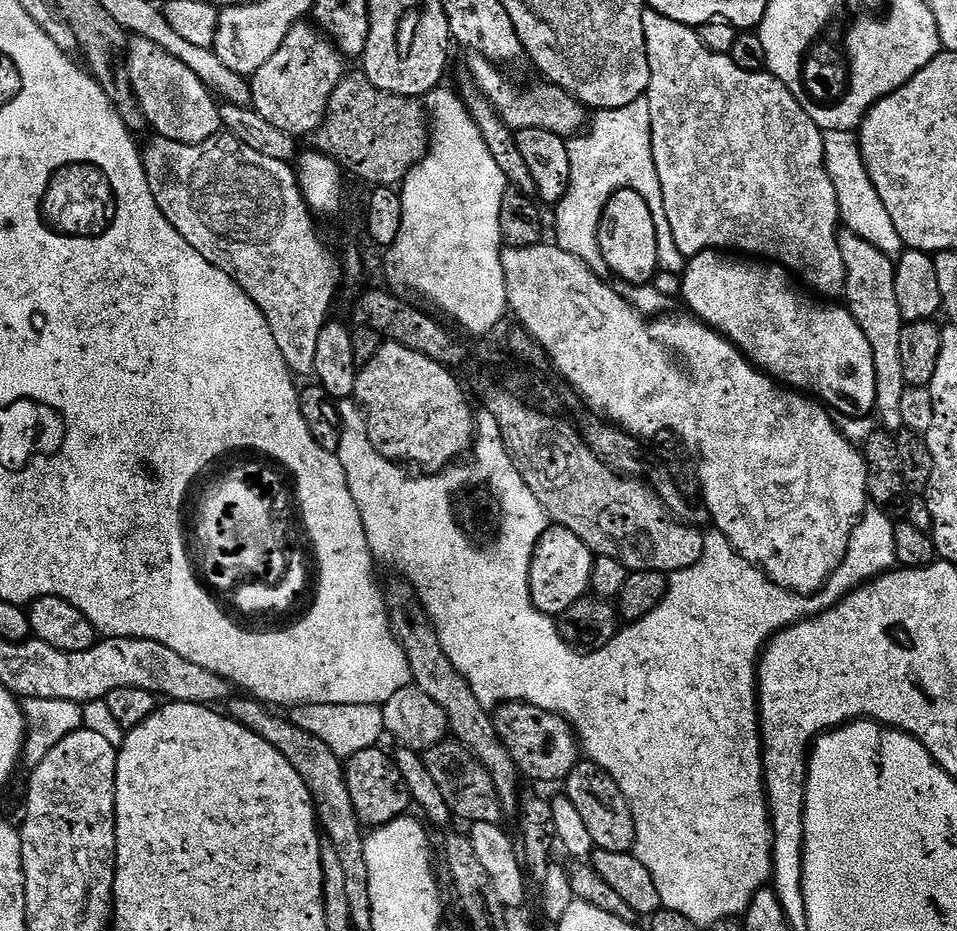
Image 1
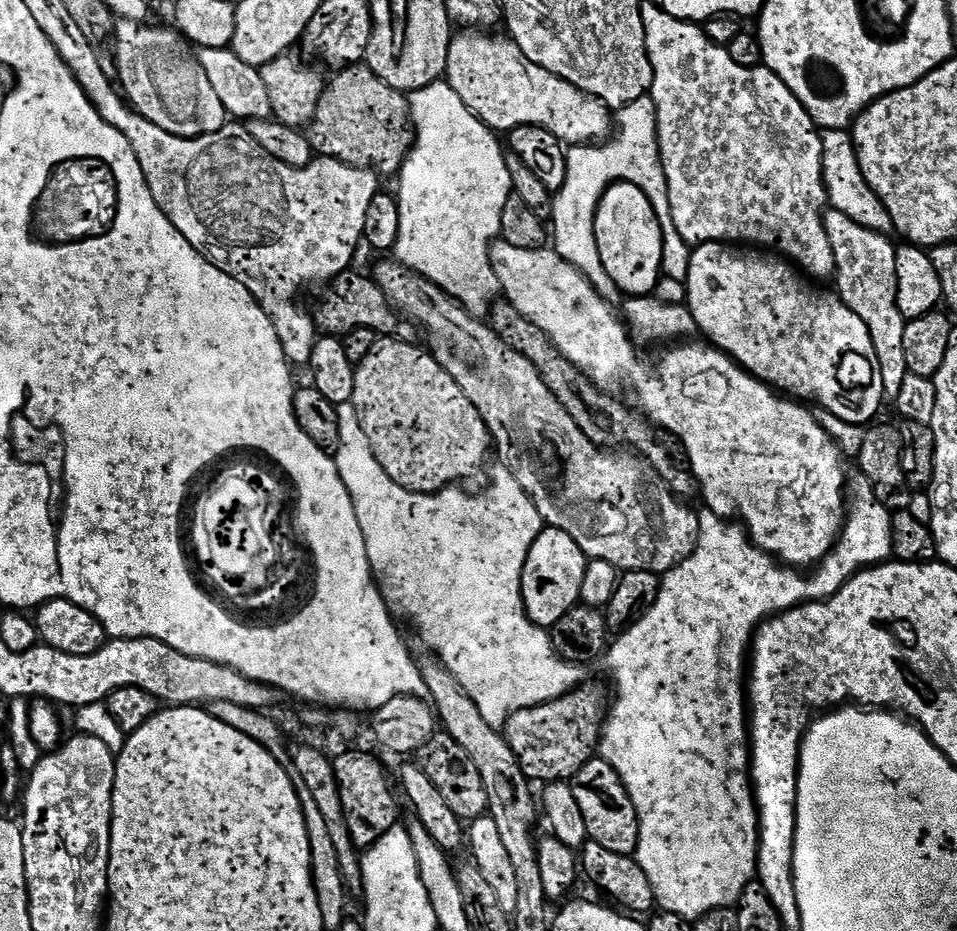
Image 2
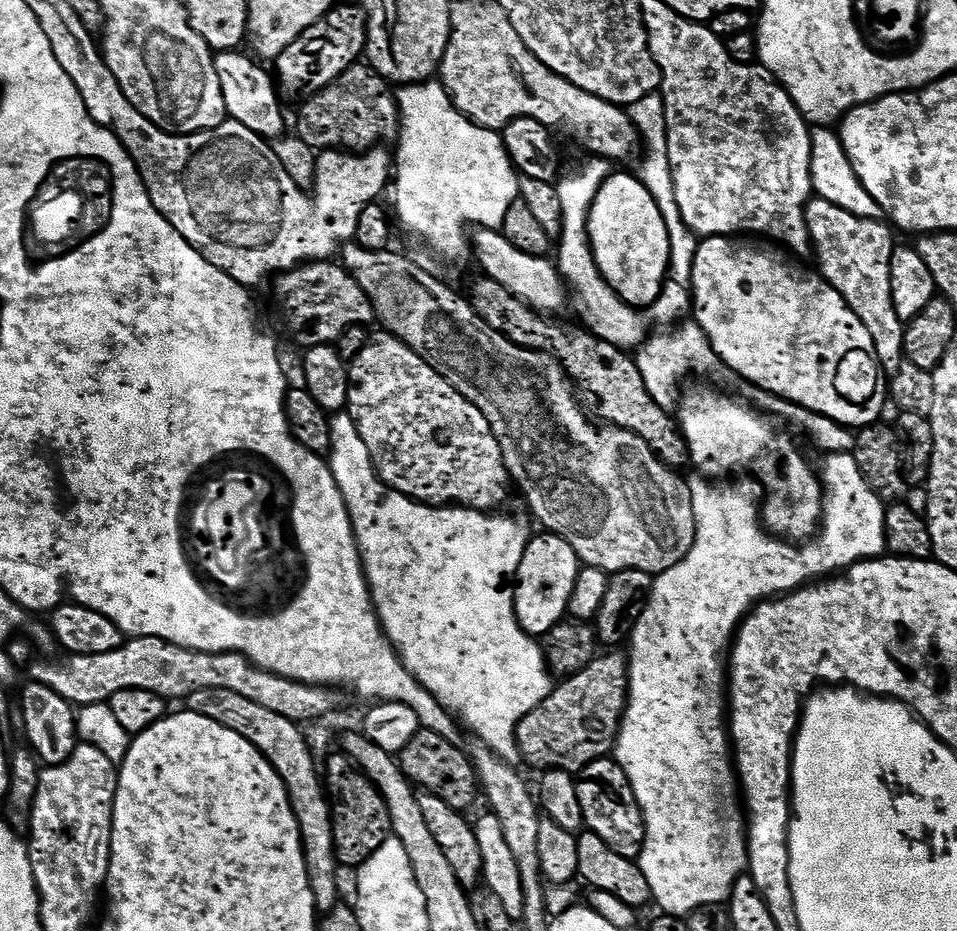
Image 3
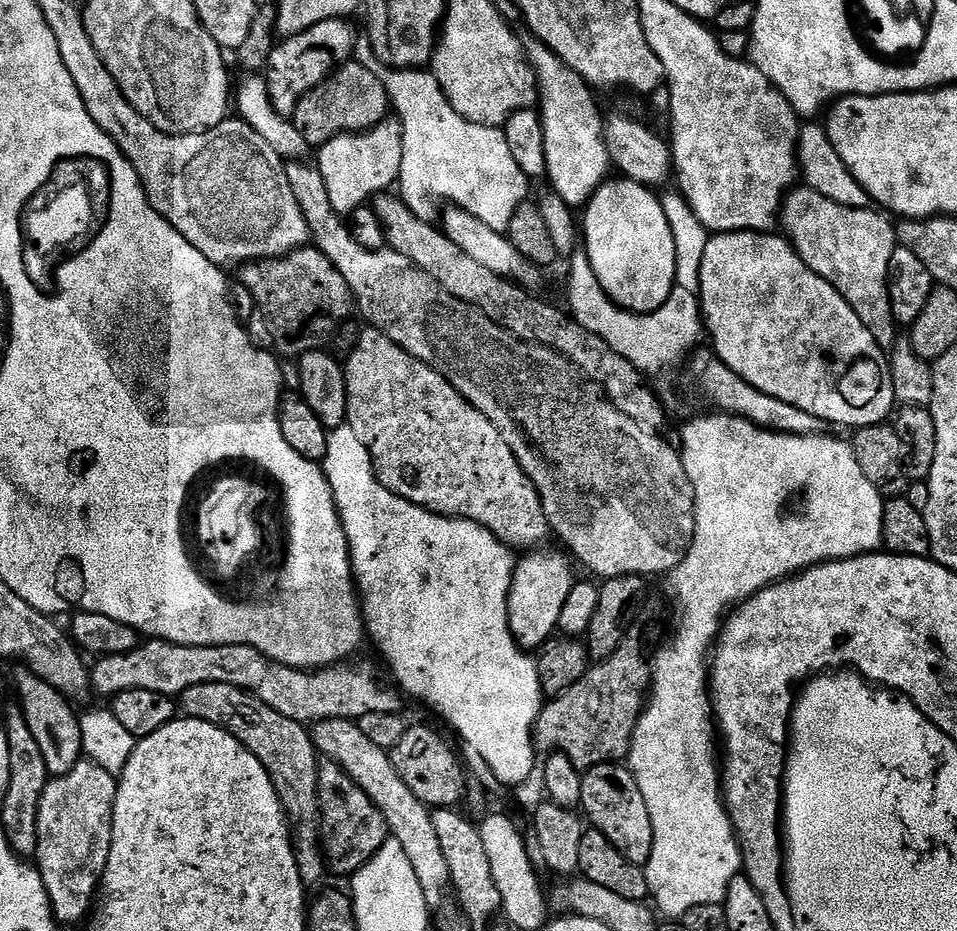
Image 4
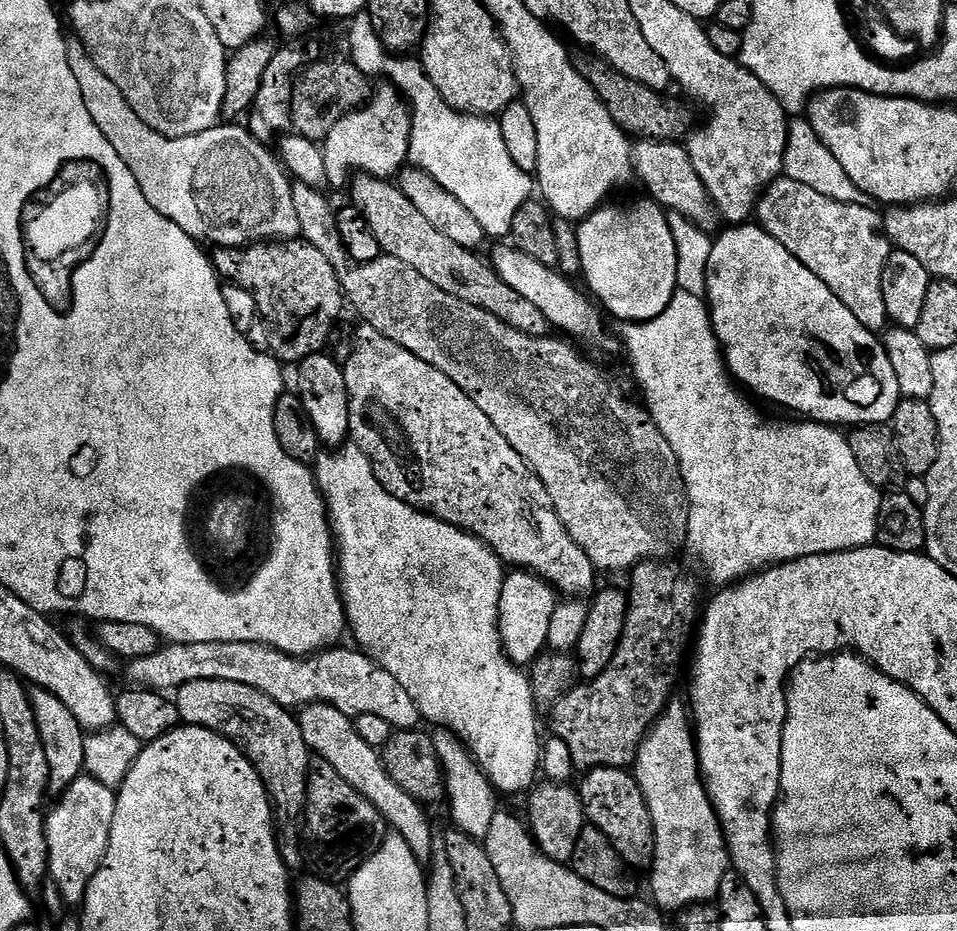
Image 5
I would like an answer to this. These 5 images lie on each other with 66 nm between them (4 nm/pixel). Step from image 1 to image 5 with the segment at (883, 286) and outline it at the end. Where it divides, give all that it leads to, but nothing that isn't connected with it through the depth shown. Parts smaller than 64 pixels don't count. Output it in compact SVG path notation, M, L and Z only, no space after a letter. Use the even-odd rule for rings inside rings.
M777 178L756 201L754 216L759 227L782 242L806 270L818 274L830 286L838 302L849 308L866 330L880 334L890 324L882 298L882 270L894 249L884 233L883 215L876 211L875 207L834 202L834 198L802 186L802 182Z

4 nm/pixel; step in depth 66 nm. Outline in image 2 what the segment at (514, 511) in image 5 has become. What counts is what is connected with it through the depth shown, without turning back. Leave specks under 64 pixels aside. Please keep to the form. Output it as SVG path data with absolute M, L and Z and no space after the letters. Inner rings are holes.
M385 339L362 362L355 365L354 394L350 403L360 419L366 442L374 450L374 458L382 462L382 470L390 474L398 486L411 492L440 492L468 480L488 460L490 437L484 420L474 410L470 398L462 394L462 386L438 366L432 353L405 340Z

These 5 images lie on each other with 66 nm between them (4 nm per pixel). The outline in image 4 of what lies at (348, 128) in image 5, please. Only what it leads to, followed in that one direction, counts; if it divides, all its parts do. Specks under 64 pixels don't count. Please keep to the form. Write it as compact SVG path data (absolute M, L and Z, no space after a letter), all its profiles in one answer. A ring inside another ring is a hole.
M385 118L380 124L369 128L366 132L350 132L343 136L336 136L330 142L319 145L320 160L318 167L322 174L322 182L326 182L326 194L330 196L330 206L341 218L351 217L354 210L365 207L373 198L387 193L388 188L400 179L402 166L402 126L399 119Z

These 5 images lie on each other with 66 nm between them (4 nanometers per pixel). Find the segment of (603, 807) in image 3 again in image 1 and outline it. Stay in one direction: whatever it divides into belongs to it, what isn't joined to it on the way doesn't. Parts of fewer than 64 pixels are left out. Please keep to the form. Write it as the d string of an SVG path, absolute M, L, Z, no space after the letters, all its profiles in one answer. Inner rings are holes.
M581 762L568 776L566 787L566 795L578 813L582 814L597 849L615 852L632 852L635 849L636 827L628 799L608 772L602 771L598 765L591 762Z

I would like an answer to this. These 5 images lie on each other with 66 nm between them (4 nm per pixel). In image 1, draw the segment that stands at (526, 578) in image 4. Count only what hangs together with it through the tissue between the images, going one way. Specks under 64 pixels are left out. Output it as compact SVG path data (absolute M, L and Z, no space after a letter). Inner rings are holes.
M561 524L549 526L542 534L534 550L534 558L530 562L530 598L536 609L547 616L559 618L566 610L570 610L570 606L574 606L574 602L589 595L592 587L593 559L594 554L586 546L586 542L582 542L582 538L574 534L574 530L566 530Z

